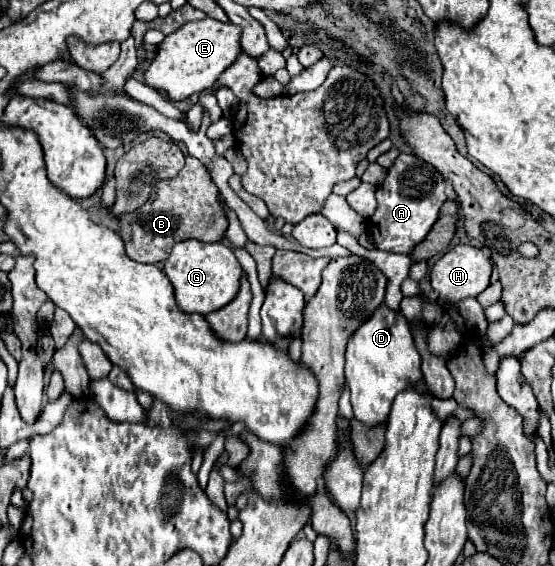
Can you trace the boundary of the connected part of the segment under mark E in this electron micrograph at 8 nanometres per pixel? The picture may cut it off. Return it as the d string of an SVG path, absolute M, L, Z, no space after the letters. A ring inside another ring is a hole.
M213 18L199 22L187 22L157 46L155 58L145 70L145 84L167 92L171 100L185 100L191 94L199 94L213 88L219 74L239 56L241 52L241 30L235 24L223 24Z

